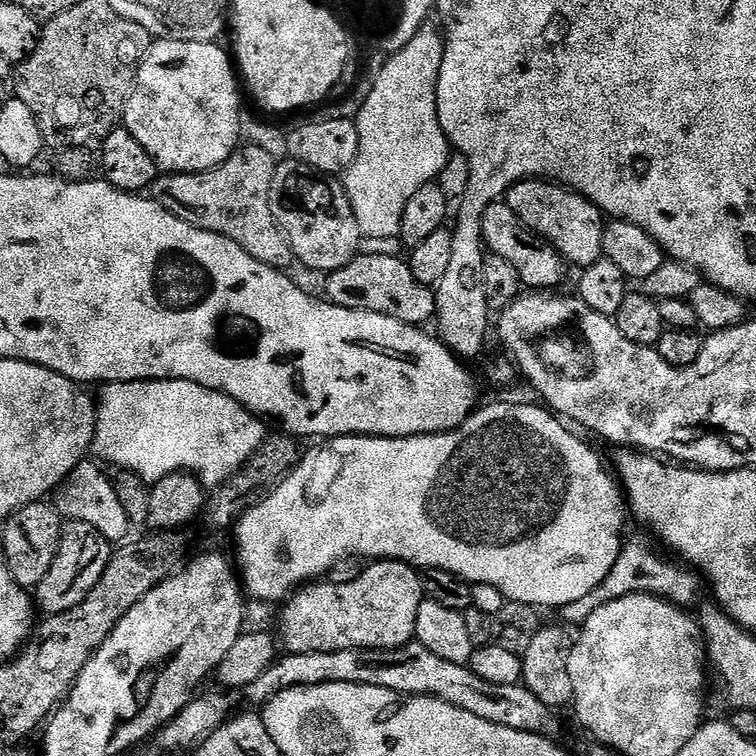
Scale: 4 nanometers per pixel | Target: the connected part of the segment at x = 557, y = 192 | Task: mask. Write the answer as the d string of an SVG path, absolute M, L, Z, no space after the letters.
M525 178L519 180L514 187L507 189L506 203L510 210L527 226L531 232L543 236L548 243L556 247L556 252L564 257L576 270L583 270L604 255L602 234L606 223L605 213L598 205L587 200L581 192L573 192L571 188L551 180Z

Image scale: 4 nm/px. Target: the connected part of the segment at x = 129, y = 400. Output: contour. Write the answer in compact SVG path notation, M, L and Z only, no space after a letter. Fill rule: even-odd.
M135 380L129 384L105 384L99 392L91 455L105 465L117 464L117 469L138 473L149 486L175 472L187 472L195 476L205 489L215 490L225 484L243 464L247 464L266 439L263 419L253 416L226 393L203 388L194 382Z

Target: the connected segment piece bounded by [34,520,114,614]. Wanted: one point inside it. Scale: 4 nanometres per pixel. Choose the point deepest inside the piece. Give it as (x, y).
(83, 554)

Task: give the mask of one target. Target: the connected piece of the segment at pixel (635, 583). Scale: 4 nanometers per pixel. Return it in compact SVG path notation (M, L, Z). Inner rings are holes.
M629 535L620 547L614 568L610 570L610 574L606 574L604 581L594 590L590 590L590 594L586 594L586 598L578 598L578 602L570 602L566 605L562 610L565 625L583 625L584 621L590 618L590 614L594 614L594 610L598 610L598 606L627 596L659 596L668 604L685 610L691 609L691 604L695 605L701 599L701 597L699 598L700 584L702 585L701 577L691 567L665 555L651 535L643 535ZM667 558L673 561L667 560Z

